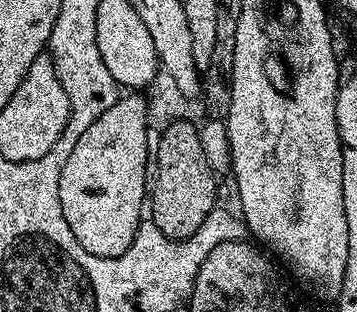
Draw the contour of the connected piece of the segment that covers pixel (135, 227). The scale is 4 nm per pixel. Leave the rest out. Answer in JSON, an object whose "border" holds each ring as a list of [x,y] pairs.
{"border":[[[124,93],[117,99],[82,137],[78,137],[80,147],[72,151],[72,159],[67,159],[64,179],[60,180],[60,199],[64,199],[66,223],[72,223],[72,231],[80,235],[80,243],[96,255],[116,255],[128,247],[128,239],[134,239],[140,230],[142,216],[146,211],[146,188],[150,183],[150,130],[147,123],[148,100],[140,93]]]}

